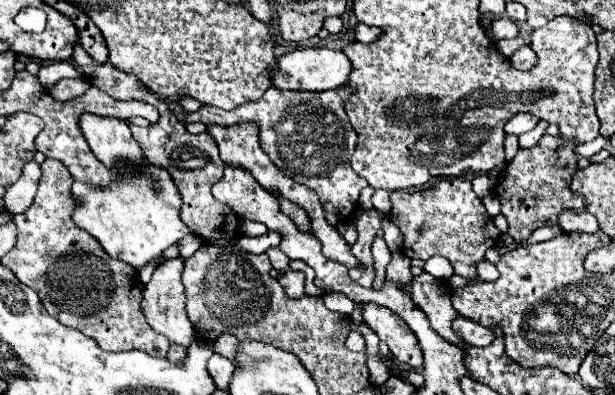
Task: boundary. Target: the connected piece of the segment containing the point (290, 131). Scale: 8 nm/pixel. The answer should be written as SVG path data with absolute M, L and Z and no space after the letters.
M271 87L259 101L241 105L233 111L217 107L201 107L197 113L185 117L187 123L203 121L217 125L233 125L253 121L261 127L261 149L269 159L283 169L287 177L317 191L329 225L349 223L357 213L357 199L363 187L369 183L351 169L351 155L357 147L357 133L345 113L345 101L353 95L353 87L339 87L321 93L307 91L281 91Z

